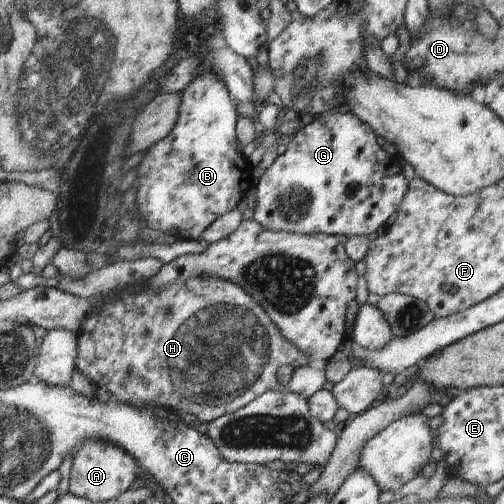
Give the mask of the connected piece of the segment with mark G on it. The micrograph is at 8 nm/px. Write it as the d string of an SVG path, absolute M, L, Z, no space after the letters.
M349 112L317 115L312 122L291 135L286 150L277 155L255 185L253 220L269 232L369 236L381 232L386 220L397 210L407 185L398 156L391 157L375 143L371 128Z

